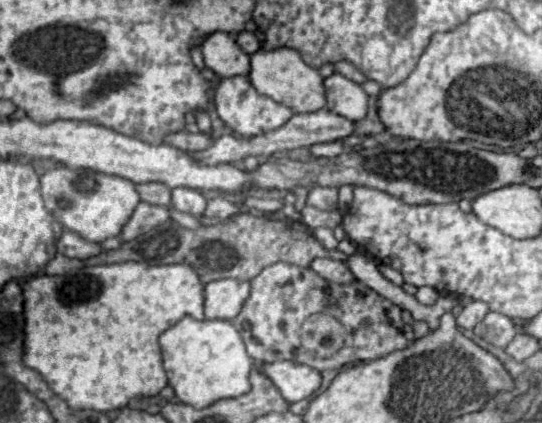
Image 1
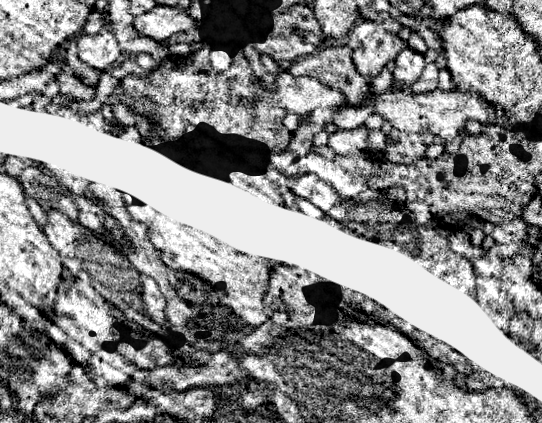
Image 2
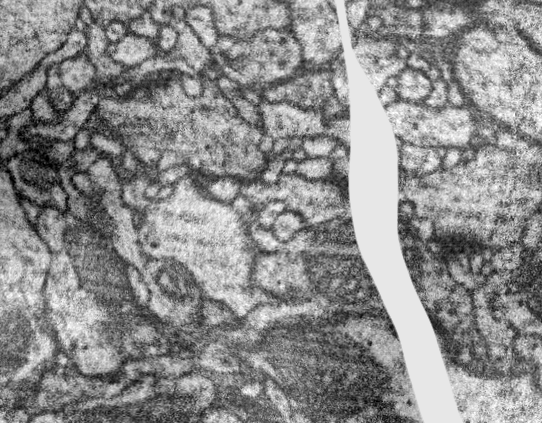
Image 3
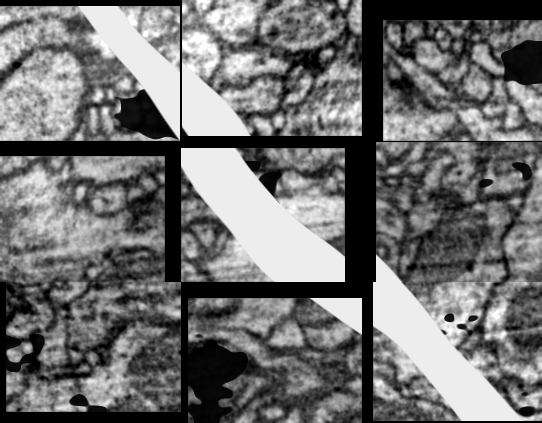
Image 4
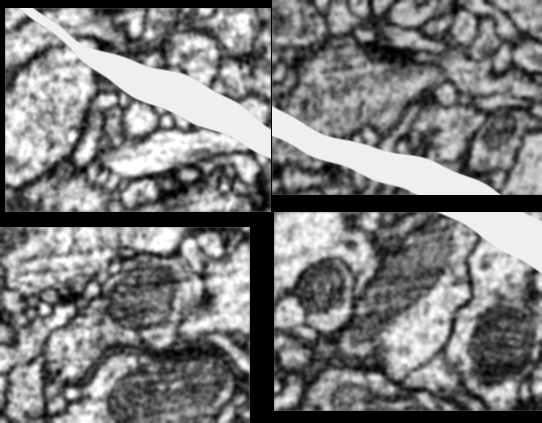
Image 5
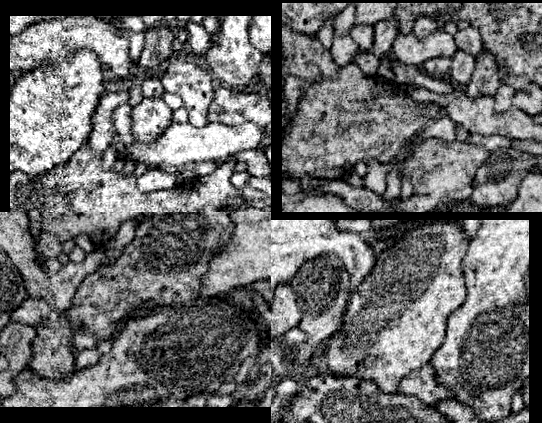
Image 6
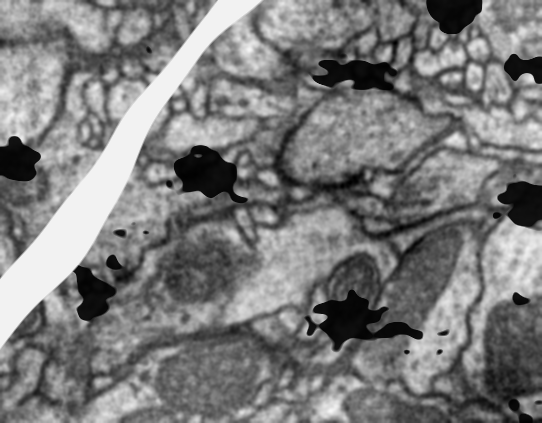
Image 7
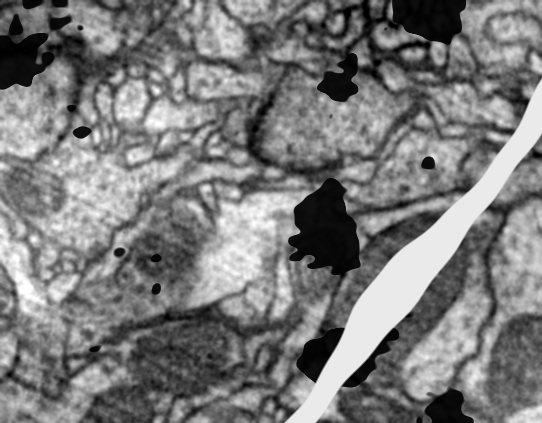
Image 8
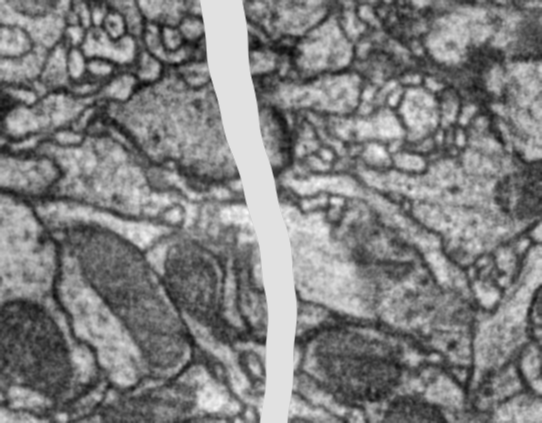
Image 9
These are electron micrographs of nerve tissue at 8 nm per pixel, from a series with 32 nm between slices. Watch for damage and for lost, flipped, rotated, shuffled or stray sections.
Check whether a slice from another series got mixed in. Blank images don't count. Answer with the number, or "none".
1

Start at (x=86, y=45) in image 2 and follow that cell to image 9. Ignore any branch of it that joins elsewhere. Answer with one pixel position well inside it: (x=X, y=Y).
(x=76, y=65)

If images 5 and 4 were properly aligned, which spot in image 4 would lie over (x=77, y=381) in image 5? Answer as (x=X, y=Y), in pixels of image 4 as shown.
(x=100, y=349)

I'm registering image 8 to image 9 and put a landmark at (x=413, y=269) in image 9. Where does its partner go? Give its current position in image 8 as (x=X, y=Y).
(x=138, y=263)

